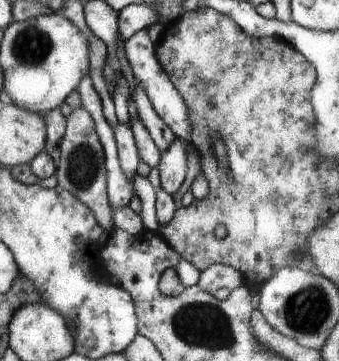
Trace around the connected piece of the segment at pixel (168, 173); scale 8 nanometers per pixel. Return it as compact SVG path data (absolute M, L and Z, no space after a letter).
M180 139L174 141L172 149L168 149L164 155L160 155L158 171L160 171L160 185L166 193L176 195L180 193L180 187L186 179L186 163L184 163L184 149Z

